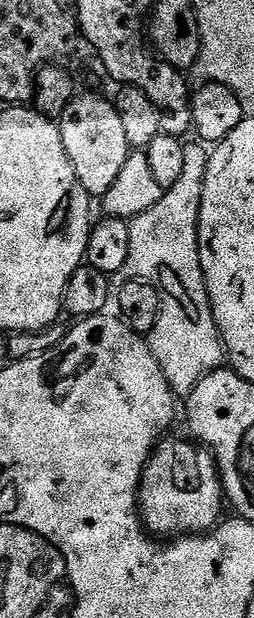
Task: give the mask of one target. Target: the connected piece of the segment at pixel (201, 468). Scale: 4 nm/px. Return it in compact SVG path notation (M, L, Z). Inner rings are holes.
M171 438L160 442L143 470L139 486L140 518L146 530L159 537L205 533L218 524L221 505L225 503L214 455L207 451L200 456L200 448L190 440Z

